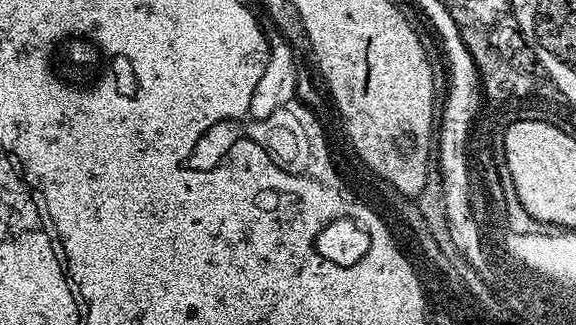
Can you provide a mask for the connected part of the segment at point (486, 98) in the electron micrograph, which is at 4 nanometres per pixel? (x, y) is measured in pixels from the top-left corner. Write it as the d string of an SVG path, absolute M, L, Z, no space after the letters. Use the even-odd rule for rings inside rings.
M471 23L461 28L461 38L468 47L469 54L476 63L479 81L482 84L482 115L491 124L503 127L513 122L544 122L558 126L554 122L554 104L560 100L554 94L555 87L547 78L532 74L520 68L509 66L496 47L492 46L489 32L480 25Z

